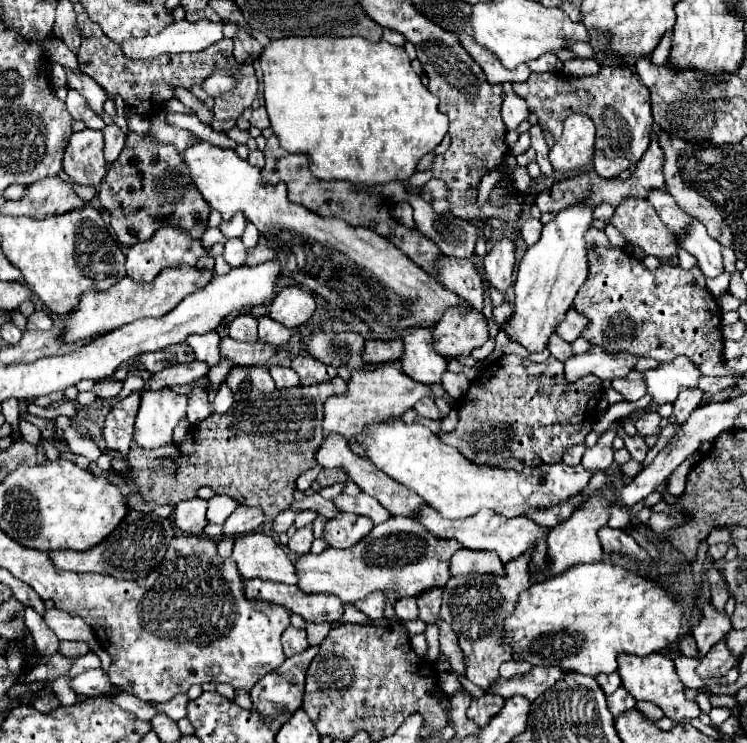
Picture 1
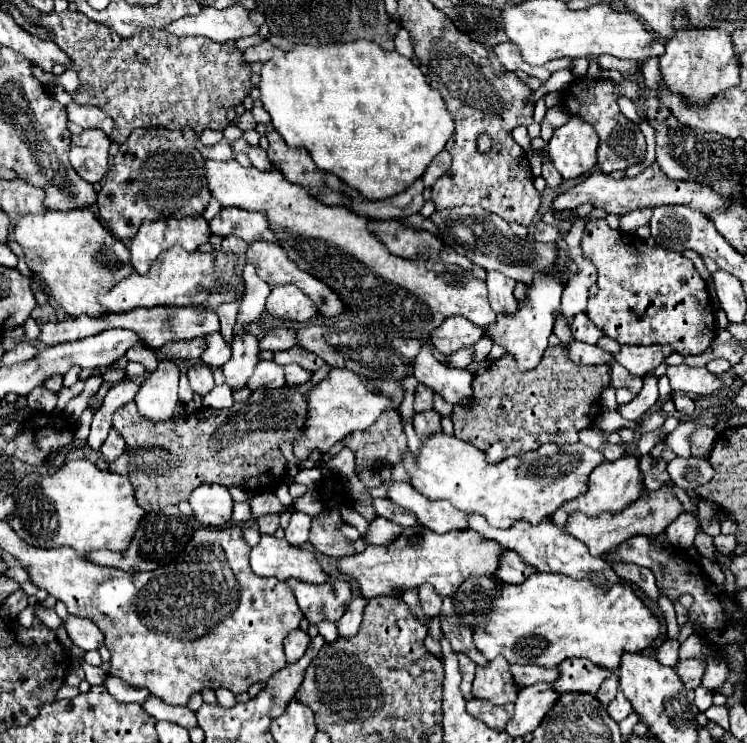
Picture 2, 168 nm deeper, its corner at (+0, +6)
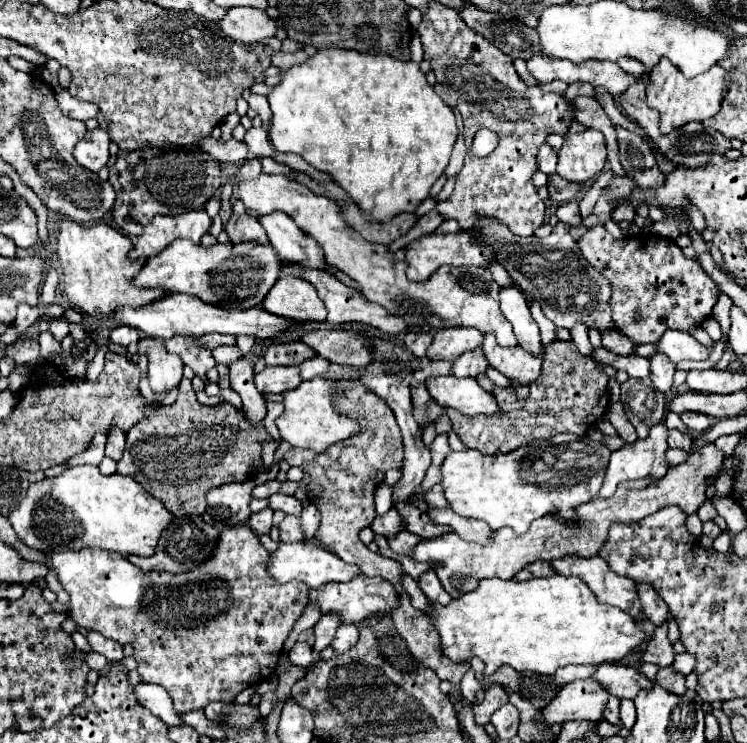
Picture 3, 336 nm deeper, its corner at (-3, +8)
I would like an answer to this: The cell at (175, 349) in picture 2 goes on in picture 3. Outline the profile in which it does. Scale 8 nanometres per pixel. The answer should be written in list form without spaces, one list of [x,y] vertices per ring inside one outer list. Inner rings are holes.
[[[209,333],[209,335],[203,335],[203,337],[201,337],[201,343],[207,345],[209,349],[215,349],[215,347],[219,347],[219,345],[235,345],[235,343],[237,343],[237,337],[221,335],[221,333]]]

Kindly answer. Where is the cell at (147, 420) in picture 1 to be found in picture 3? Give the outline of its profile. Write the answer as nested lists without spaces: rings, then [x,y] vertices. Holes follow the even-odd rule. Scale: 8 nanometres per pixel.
[[[149,337],[139,341],[139,349],[149,357],[149,383],[155,393],[179,385],[183,377],[183,361],[179,359],[179,355],[169,353],[163,347],[161,339],[149,339]]]

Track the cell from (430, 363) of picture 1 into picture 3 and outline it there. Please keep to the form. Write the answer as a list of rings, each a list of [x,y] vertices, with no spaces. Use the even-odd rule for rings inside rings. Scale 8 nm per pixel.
[[[431,377],[427,381],[427,389],[437,403],[441,403],[443,407],[457,409],[463,415],[499,413],[495,397],[487,393],[483,387],[479,387],[479,383],[471,377]]]

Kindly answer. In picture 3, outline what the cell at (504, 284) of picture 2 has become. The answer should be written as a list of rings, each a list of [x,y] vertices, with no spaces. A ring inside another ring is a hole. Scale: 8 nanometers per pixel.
[[[501,287],[501,311],[507,317],[507,321],[513,325],[513,331],[519,339],[519,345],[525,351],[531,351],[531,355],[543,353],[543,343],[539,335],[539,327],[531,317],[531,311],[517,287]]]

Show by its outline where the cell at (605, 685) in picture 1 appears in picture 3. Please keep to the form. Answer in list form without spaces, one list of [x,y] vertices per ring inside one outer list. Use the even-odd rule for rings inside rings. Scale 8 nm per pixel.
[[[611,697],[603,715],[605,721],[609,721],[611,725],[619,725],[619,697]]]

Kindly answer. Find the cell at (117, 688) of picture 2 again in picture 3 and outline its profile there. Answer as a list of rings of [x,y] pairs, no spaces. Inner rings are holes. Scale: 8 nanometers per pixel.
[[[141,683],[135,687],[135,695],[145,709],[149,709],[155,717],[165,721],[169,727],[183,725],[183,721],[179,719],[179,715],[173,709],[171,697],[167,695],[167,691],[163,687],[151,685],[151,683]]]

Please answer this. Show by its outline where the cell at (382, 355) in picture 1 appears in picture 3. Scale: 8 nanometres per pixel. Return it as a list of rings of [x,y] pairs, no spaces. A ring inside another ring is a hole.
[[[409,331],[409,333],[405,335],[405,345],[407,345],[407,349],[409,349],[413,355],[417,355],[417,357],[425,357],[425,351],[427,351],[427,347],[431,345],[431,341],[433,341],[433,335],[429,335],[429,333],[413,333],[413,331]]]

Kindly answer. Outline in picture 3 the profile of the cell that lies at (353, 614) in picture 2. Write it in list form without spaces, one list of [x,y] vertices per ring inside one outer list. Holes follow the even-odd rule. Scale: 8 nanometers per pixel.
[[[343,623],[337,633],[335,633],[335,639],[331,641],[331,647],[335,653],[345,653],[349,651],[359,639],[359,631],[355,625],[349,625],[349,623]]]

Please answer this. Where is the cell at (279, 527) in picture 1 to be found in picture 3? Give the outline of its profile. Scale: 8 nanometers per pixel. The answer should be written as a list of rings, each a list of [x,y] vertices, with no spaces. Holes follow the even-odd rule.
[[[267,507],[267,509],[263,509],[263,511],[259,511],[259,513],[253,513],[251,517],[249,517],[249,527],[257,533],[257,535],[267,535],[269,533],[269,529],[271,529],[271,519],[273,519],[273,511]]]

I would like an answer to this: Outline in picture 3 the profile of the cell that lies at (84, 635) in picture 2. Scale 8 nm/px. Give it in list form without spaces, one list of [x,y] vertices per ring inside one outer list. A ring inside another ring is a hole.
[[[89,631],[87,641],[91,643],[93,651],[105,655],[109,661],[121,661],[121,659],[125,657],[125,655],[123,655],[123,647],[121,647],[117,641],[107,639],[107,637],[103,637],[103,635],[97,633],[97,631]]]

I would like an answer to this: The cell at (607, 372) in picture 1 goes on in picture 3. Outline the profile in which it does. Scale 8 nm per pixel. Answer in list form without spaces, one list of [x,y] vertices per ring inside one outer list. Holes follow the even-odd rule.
[[[665,331],[663,339],[659,341],[659,353],[665,353],[673,363],[679,363],[683,359],[703,361],[711,355],[711,351],[713,351],[713,347],[707,349],[695,337],[683,333],[683,331]]]

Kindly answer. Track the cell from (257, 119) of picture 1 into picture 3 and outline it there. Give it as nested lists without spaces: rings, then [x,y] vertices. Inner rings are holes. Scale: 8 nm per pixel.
[[[251,95],[251,97],[249,97],[249,107],[259,113],[261,121],[269,121],[269,119],[271,119],[269,101],[267,101],[263,95]]]

